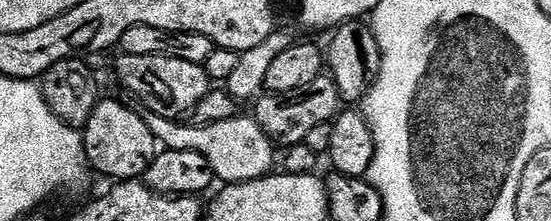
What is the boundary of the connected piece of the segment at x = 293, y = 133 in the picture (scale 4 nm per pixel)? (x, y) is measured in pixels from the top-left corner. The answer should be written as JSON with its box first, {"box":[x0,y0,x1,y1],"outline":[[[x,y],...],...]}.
{"box":[254,74,342,149],"outline":[[[328,74],[314,78],[314,82],[302,86],[298,90],[290,90],[289,92],[265,91],[255,101],[255,104],[254,118],[258,122],[258,126],[262,126],[264,133],[272,139],[273,145],[284,144],[285,149],[304,143],[306,134],[310,134],[318,126],[331,124],[342,108],[338,86]]]}

